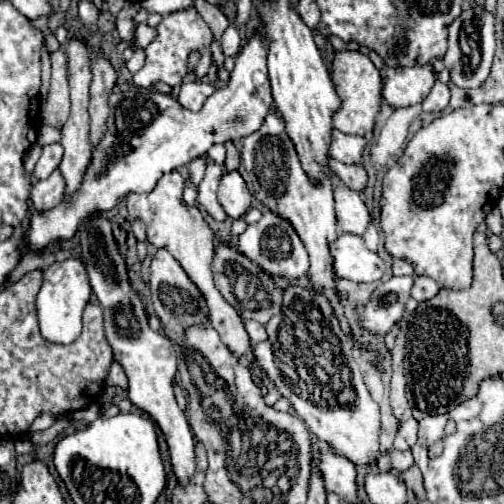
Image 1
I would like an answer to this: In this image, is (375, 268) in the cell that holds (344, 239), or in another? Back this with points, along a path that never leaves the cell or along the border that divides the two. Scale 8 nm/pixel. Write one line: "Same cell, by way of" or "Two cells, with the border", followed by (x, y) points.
Same cell, by way of (355, 259)

